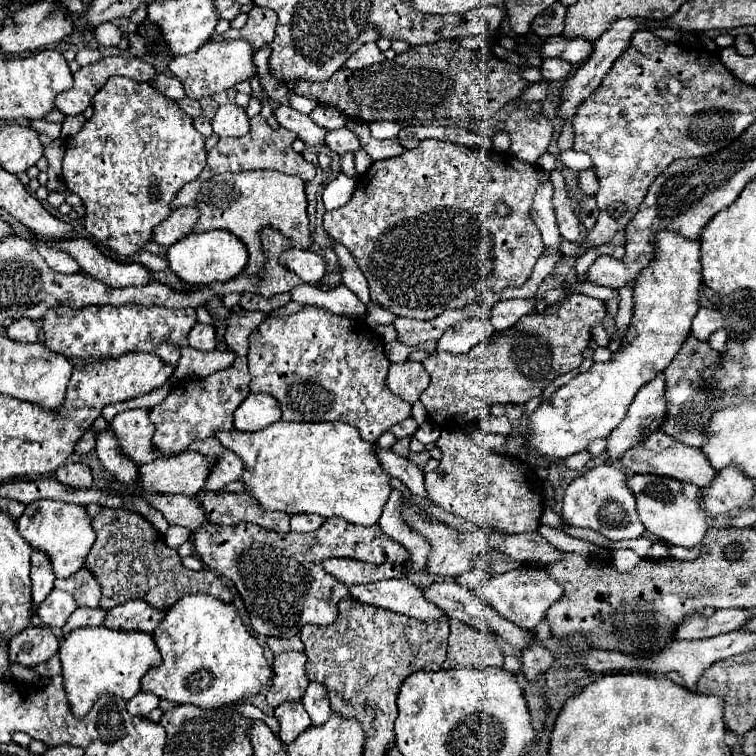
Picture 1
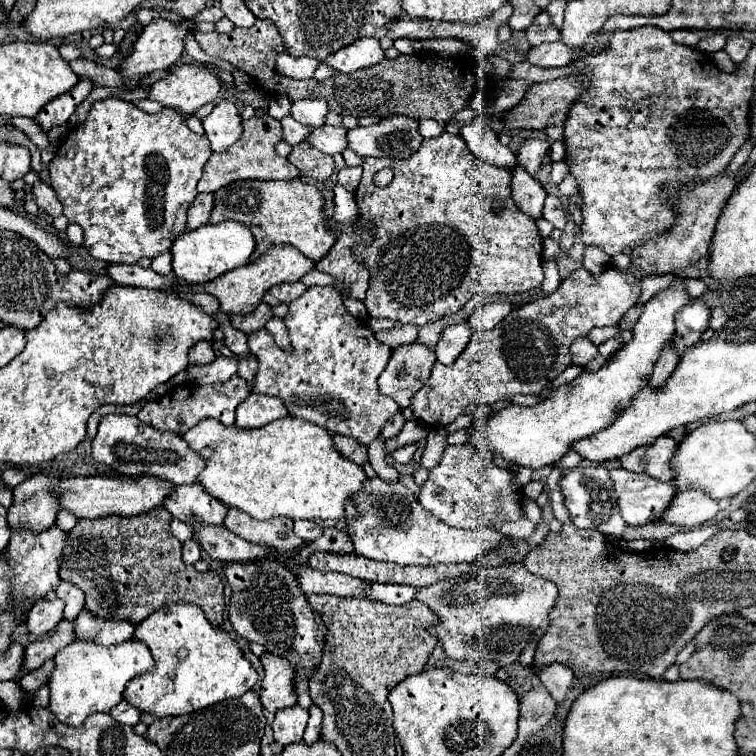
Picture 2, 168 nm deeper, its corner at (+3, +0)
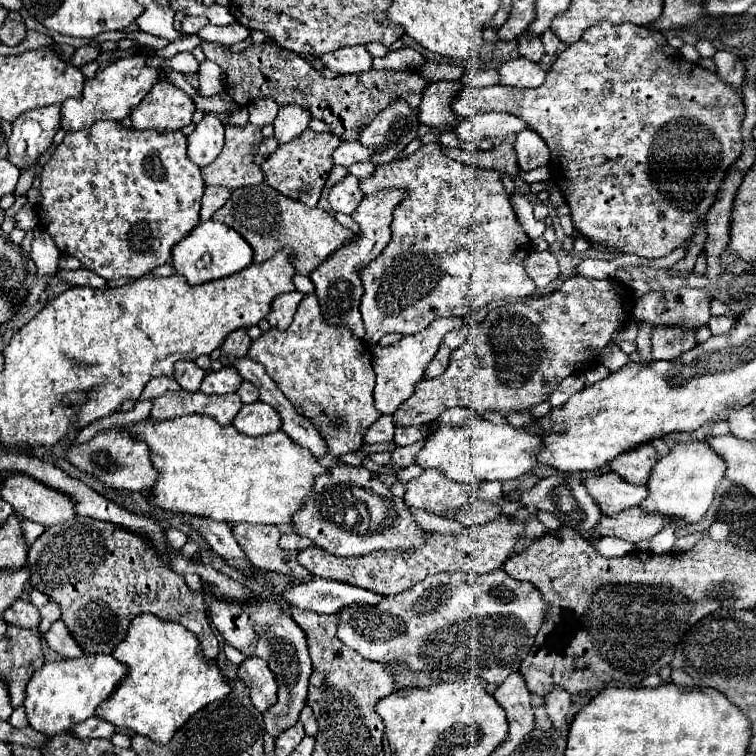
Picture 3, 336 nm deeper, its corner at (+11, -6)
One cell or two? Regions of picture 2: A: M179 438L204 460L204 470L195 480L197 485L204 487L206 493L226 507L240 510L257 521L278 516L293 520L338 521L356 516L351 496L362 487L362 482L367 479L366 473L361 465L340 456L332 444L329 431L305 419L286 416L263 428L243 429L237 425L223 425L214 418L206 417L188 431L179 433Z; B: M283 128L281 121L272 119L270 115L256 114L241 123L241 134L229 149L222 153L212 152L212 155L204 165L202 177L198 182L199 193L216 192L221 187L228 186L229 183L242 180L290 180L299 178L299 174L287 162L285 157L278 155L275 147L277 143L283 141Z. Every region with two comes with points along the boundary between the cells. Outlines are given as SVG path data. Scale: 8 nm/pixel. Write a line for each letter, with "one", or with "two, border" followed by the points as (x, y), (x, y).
A: one
B: one

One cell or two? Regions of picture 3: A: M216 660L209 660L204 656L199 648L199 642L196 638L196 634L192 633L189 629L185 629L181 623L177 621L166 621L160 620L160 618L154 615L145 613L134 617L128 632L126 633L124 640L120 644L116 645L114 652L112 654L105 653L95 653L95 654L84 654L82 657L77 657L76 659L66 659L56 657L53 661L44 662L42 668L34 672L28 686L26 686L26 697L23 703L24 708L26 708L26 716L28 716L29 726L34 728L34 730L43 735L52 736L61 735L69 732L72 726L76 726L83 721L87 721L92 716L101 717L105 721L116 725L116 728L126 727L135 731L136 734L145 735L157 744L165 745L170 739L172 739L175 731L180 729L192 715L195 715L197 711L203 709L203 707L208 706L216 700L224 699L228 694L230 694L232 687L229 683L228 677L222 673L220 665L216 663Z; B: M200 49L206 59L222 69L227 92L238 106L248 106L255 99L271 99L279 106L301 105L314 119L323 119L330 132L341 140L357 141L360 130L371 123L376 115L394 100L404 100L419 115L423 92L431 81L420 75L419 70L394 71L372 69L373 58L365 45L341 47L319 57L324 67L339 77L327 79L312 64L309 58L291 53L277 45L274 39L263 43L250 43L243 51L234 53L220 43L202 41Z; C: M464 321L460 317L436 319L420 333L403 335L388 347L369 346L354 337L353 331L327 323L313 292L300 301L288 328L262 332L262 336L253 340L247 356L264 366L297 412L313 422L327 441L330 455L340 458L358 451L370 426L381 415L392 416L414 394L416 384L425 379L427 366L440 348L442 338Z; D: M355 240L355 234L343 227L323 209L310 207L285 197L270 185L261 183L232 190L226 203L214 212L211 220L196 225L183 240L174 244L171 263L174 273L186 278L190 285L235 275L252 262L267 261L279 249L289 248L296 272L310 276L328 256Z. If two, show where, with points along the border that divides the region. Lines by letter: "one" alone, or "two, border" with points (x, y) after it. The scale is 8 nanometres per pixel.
A: two, border (112, 654), (127, 667), (128, 672), (95, 710), (96, 715)
B: two, border (371, 70), (342, 74), (340, 76)
C: two, border (371, 346), (371, 367), (375, 376), (372, 397), (374, 406), (382, 414)
D: two, border (211, 220), (223, 222), (233, 228), (249, 244), (252, 249), (253, 261)

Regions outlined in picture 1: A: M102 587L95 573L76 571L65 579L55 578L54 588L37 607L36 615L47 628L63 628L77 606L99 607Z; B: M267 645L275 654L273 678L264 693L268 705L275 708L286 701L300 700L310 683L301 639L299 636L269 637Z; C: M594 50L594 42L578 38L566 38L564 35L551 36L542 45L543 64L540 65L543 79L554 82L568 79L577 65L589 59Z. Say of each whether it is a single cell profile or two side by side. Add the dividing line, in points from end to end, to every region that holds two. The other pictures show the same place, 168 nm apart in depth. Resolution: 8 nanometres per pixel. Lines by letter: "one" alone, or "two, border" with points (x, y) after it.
A: two, border (54, 588), (68, 591), (78, 605)
B: two, border (303, 651), (299, 649), (275, 654)
C: two, border (544, 58), (562, 58), (574, 67)

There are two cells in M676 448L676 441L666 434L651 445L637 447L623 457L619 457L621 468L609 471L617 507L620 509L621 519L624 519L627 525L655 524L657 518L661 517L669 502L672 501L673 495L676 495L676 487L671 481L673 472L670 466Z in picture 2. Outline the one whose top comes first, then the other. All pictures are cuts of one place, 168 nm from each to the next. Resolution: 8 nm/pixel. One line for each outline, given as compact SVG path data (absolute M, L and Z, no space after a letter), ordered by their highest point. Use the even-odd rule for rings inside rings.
M669 435L656 439L651 445L637 447L623 457L619 457L621 468L632 473L643 473L661 481L671 481L673 472L670 466L677 443Z
M616 468L611 469L609 475L614 487L621 519L624 519L624 522L630 526L655 524L657 518L661 517L669 502L672 501L673 495L676 495L677 492L674 482L654 479L643 473L632 473L627 469Z

